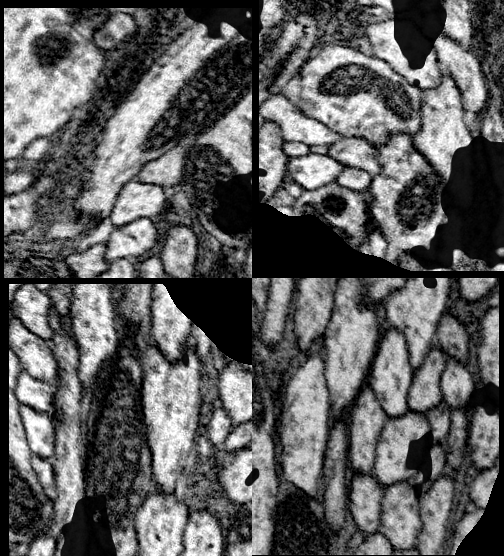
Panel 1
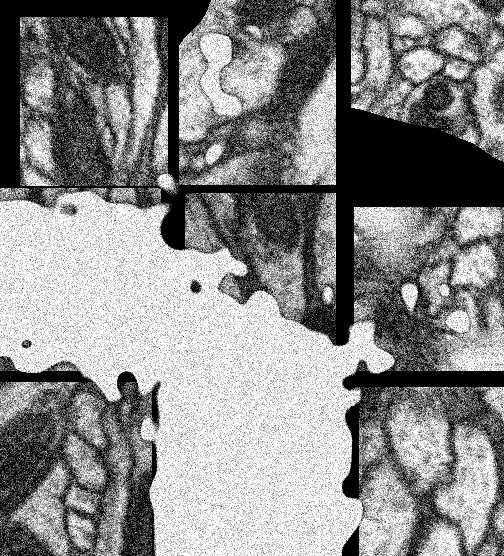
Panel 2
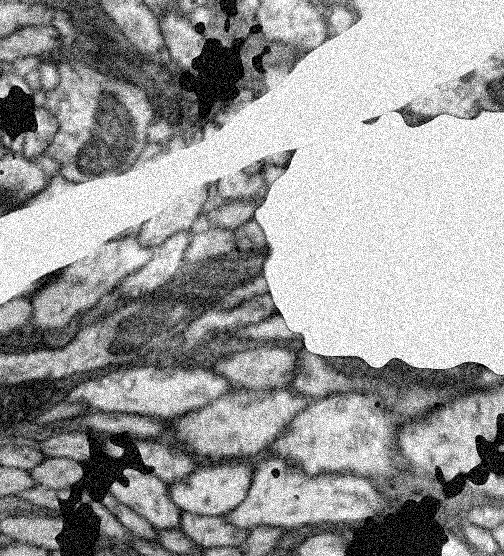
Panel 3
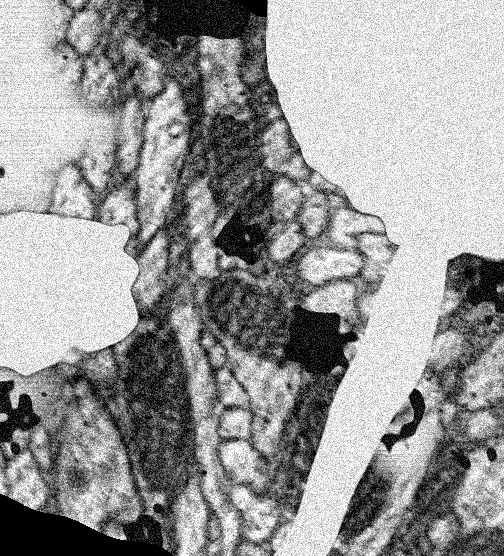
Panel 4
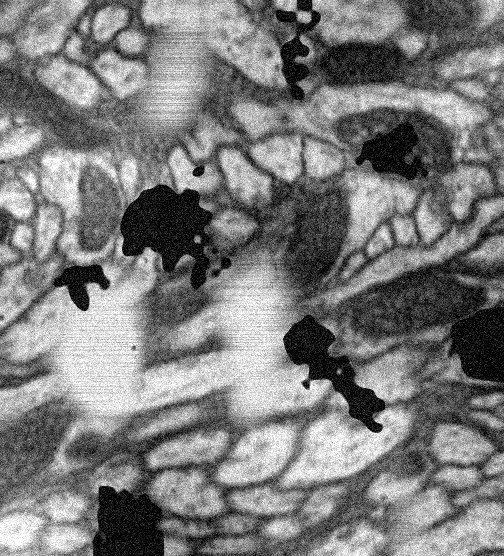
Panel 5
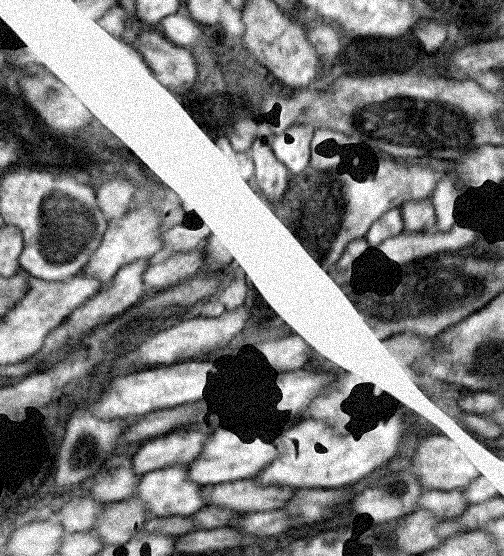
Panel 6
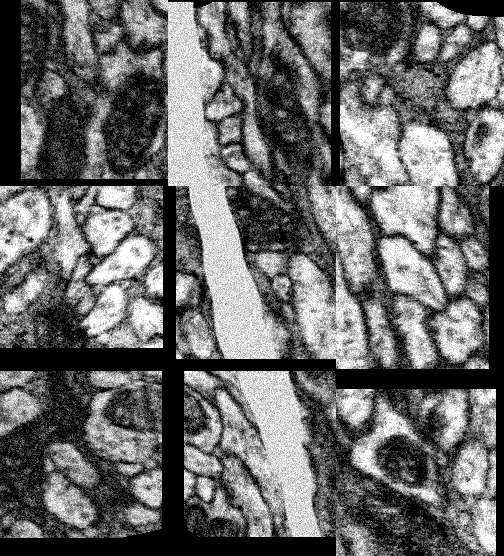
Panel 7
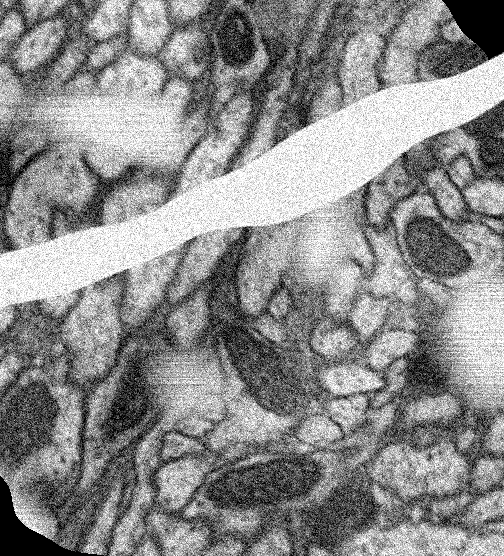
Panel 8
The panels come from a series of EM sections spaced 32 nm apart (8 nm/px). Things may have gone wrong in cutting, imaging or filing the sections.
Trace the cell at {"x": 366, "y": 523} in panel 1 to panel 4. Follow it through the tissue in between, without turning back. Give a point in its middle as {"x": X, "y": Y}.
{"x": 99, "y": 86}

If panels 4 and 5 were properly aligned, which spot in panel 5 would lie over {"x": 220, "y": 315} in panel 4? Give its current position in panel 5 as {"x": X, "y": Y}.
{"x": 322, "y": 264}

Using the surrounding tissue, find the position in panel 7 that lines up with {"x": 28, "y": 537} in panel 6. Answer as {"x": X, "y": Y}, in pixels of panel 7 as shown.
{"x": 486, "y": 539}

